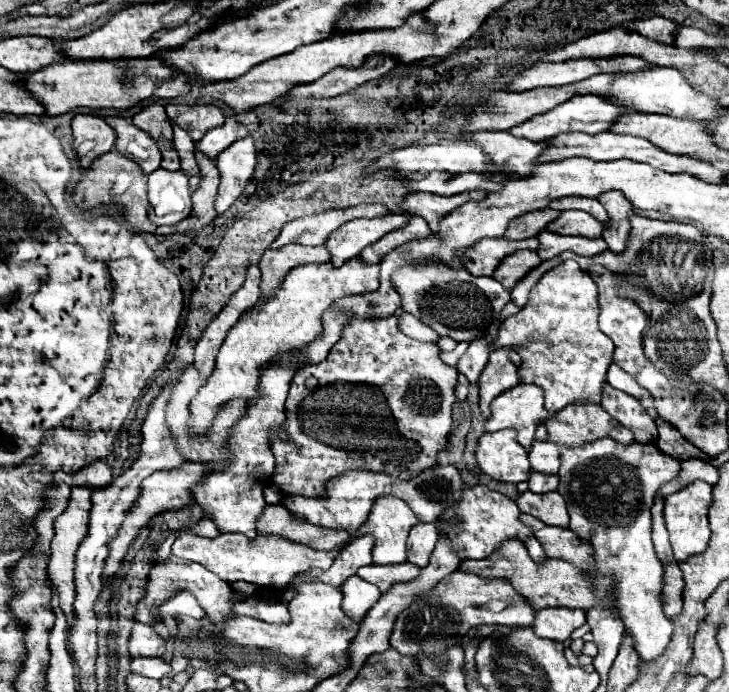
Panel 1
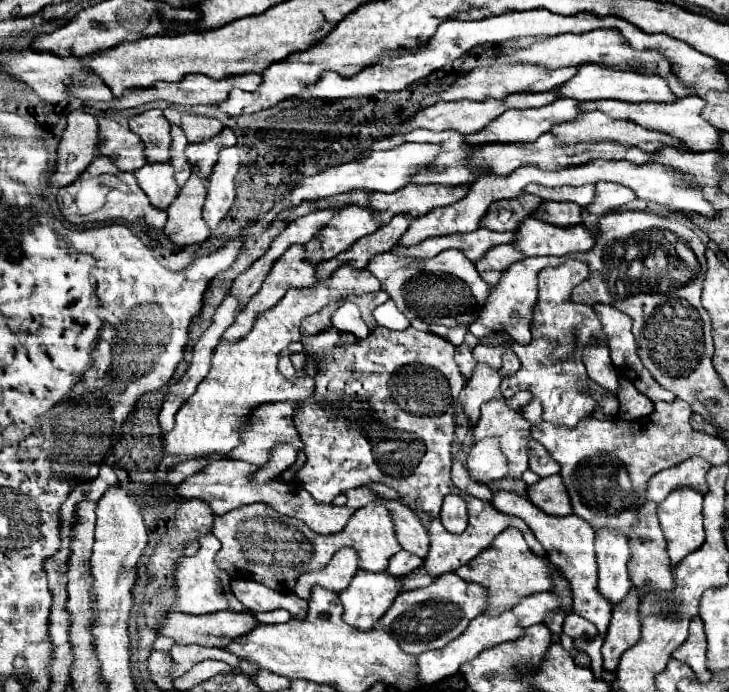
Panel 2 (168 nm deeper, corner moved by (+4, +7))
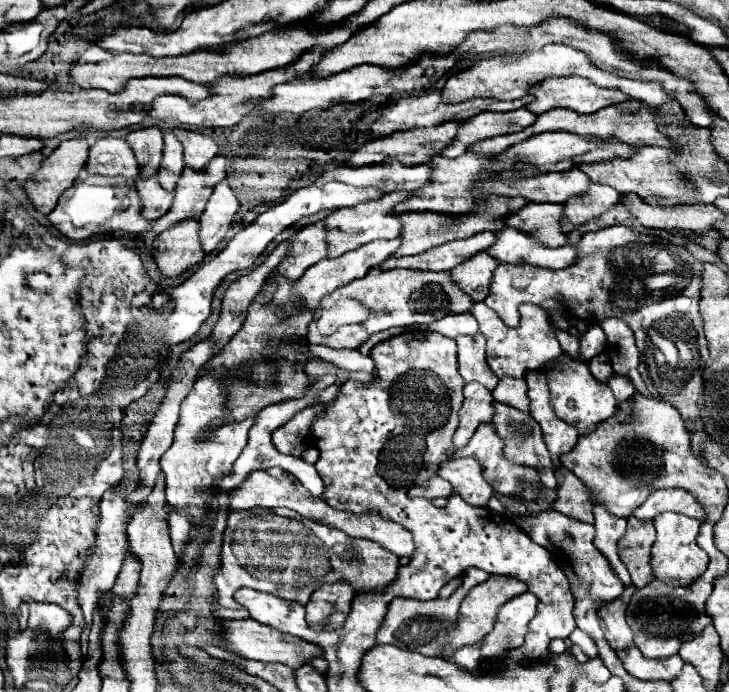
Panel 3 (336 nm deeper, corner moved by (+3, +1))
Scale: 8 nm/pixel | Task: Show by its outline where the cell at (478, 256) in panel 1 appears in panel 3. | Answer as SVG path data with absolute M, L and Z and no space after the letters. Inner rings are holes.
M483 231L467 239L443 243L439 247L433 247L431 251L425 251L413 257L399 257L399 259L391 257L383 261L379 269L387 271L387 269L401 267L401 269L413 269L413 271L449 271L449 267L455 267L465 259L469 259L471 255L485 251L487 247L491 247L491 243L495 243L495 235L491 231Z

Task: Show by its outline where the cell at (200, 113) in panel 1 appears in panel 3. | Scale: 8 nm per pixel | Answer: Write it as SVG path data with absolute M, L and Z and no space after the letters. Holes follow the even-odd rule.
M173 129L173 133L185 149L185 165L193 171L203 171L209 165L209 161L217 155L219 147L211 137L187 129Z

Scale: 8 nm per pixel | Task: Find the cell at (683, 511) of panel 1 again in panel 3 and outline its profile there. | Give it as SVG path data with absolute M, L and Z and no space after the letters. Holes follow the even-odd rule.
M661 513L655 517L655 529L657 529L657 539L651 549L651 565L653 565L653 575L655 579L661 579L663 583L675 585L687 585L695 581L707 567L709 557L703 549L697 547L695 539L699 535L701 521L685 517L681 513Z

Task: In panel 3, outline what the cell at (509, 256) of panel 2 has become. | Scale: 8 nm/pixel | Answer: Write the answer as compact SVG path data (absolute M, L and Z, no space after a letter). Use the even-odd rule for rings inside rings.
M479 253L479 255L473 255L471 259L463 261L461 265L453 267L447 273L459 285L459 289L465 291L471 299L483 301L489 293L489 281L491 281L497 265L499 263L495 259L491 259L487 253Z

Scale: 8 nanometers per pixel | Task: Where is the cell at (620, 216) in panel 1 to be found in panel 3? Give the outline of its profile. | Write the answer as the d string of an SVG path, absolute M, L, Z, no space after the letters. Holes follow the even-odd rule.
M589 183L583 195L577 195L575 199L567 199L567 203L563 203L563 219L561 219L563 231L571 233L585 221L605 213L613 203L619 203L619 199L621 195L613 187Z

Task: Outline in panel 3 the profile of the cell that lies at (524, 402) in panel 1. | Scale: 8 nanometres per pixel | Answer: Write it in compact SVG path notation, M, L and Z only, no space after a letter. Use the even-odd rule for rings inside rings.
M491 423L479 425L475 435L469 439L467 447L459 449L457 457L473 457L483 467L483 477L489 481L489 485L495 489L495 493L501 495L513 495L519 489L519 479L535 479L539 481L535 469L523 467L517 463L511 463L503 455L503 441L499 435L495 435Z

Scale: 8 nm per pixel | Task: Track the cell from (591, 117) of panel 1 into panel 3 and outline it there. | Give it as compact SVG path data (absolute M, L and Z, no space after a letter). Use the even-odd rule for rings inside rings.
M515 109L511 113L491 113L491 111L483 111L481 115L475 115L467 121L463 121L463 125L459 127L455 139L439 153L443 157L459 157L465 153L465 149L475 143L475 141L483 141L495 135L505 135L505 133L515 133L521 131L523 127L531 125L535 121L535 115L527 109Z

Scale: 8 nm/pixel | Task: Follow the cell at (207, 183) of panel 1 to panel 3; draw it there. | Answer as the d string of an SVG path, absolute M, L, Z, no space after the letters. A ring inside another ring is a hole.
M187 219L153 241L153 259L165 277L177 277L205 257L199 247L199 223Z

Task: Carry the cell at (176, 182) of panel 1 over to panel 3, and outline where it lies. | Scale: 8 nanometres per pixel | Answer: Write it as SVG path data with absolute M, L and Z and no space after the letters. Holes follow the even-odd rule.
M155 177L137 179L135 187L141 197L141 205L143 205L141 215L145 219L159 219L161 215L165 215L169 211L171 203L173 203L173 193L163 191L163 187L159 187L159 181Z

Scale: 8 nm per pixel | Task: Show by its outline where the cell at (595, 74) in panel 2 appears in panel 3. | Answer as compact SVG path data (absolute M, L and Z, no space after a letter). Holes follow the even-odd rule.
M551 77L543 83L535 83L529 89L529 95L533 95L533 101L527 103L527 109L535 115L541 115L555 107L587 115L599 111L601 107L609 107L629 99L621 91L601 89L583 77Z

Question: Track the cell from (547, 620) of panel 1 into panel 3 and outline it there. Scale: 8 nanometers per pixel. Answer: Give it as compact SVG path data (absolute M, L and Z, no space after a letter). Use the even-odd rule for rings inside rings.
M523 593L509 599L497 613L495 625L489 635L485 635L481 643L481 655L501 657L509 649L517 649L523 645L527 625L535 617L537 597L533 593Z

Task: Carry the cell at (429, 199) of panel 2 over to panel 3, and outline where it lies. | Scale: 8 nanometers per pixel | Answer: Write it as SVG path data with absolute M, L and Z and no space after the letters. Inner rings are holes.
M393 191L393 193L383 195L381 199L365 201L365 203L351 207L351 209L337 209L331 215L327 215L323 219L325 231L327 231L327 259L329 257L331 259L341 257L343 253L359 249L365 243L375 241L375 239L395 239L395 237L399 237L401 223L399 223L399 215L393 213L393 205L405 201L407 197L409 197L409 193L405 193L405 191Z

